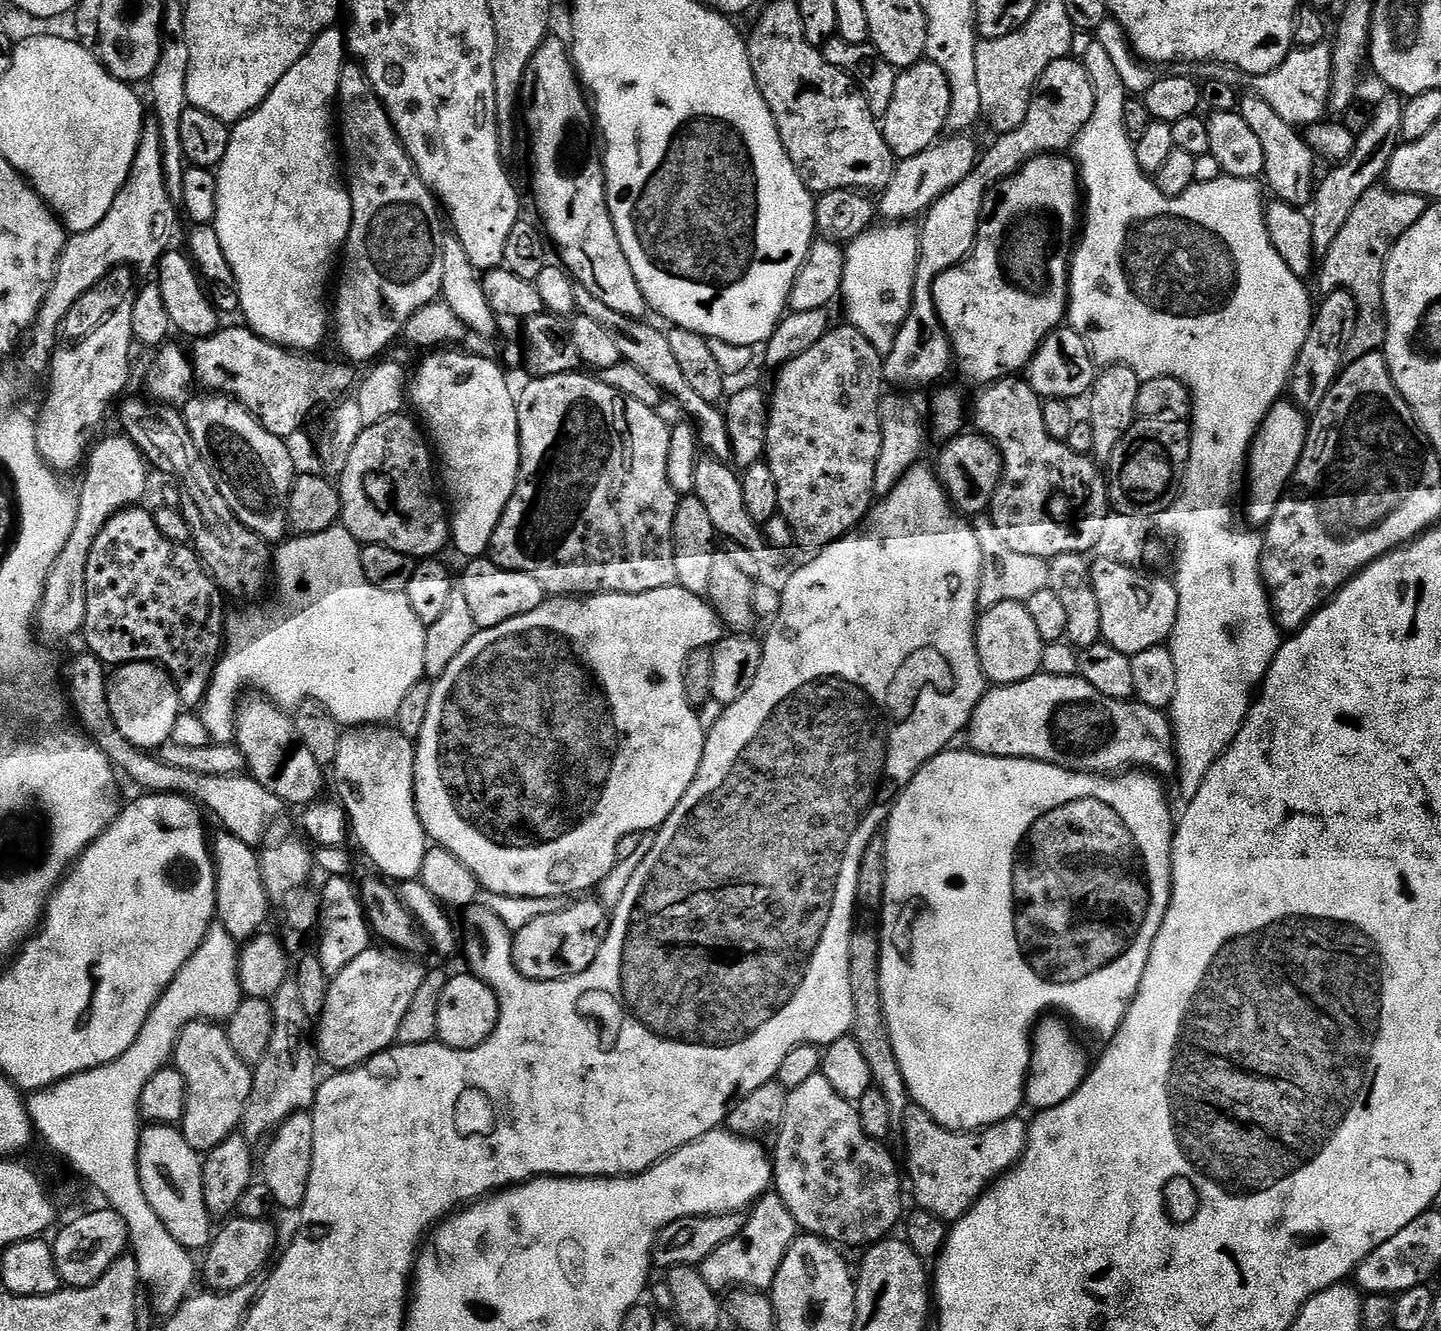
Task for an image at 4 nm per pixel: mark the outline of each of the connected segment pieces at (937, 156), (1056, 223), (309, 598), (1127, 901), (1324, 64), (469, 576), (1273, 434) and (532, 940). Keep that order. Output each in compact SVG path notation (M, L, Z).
M952 134L932 145L922 154L914 154L914 158L899 161L893 167L892 177L887 186L879 193L879 215L888 222L908 222L927 212L936 200L942 198L952 187L962 182L975 166L978 149L968 134Z
M1064 154L1033 156L1012 176L995 185L984 199L972 252L961 264L945 270L933 282L933 300L941 325L951 344L955 367L975 386L992 384L1027 369L1046 336L1066 320L1066 285L1070 249L1074 244L1072 224L1078 220L1082 188L1078 169Z
M337 526L322 530L318 534L310 534L309 536L293 535L291 538L285 539L277 547L280 549L275 549L274 588L276 584L276 601L273 604L266 605L265 608L248 606L245 607L248 608L245 612L240 612L237 616L231 617L229 615L227 617L223 634L223 653L216 663L216 668L213 670L212 681L209 682L204 702L198 709L198 715L215 743L232 744L236 739L236 713L242 699L240 688L248 688L244 690L259 690L277 708L285 710L295 710L305 700L313 700L315 704L322 705L342 726L380 726L385 722L395 721L402 698L406 698L406 693L410 691L410 686L417 684L424 676L426 625L418 618L418 614L414 614L414 609L410 606L404 591L391 592L390 590L378 590L378 586L374 586L368 581L360 561L361 547L362 545L359 540L355 540L343 526Z
M945 750L930 762L926 762L918 770L915 778L904 787L903 792L896 797L890 808L890 815L886 825L884 842L884 898L879 909L880 928L880 985L882 986L882 1002L888 1023L890 1042L894 1046L894 1054L898 1054L898 1066L902 1066L902 1078L906 1078L908 1095L915 1107L926 1110L934 1122L952 1132L978 1132L989 1128L1003 1120L1009 1120L1017 1115L1024 1104L1024 1083L1028 1077L1028 1064L1032 1061L1032 1042L1034 1029L1041 1019L1040 1016L1047 1008L1057 1008L1060 1012L1072 1016L1076 1024L1081 1024L1088 1032L1096 1036L1111 1038L1122 1026L1128 1013L1128 1007L1138 994L1138 986L1142 982L1142 974L1146 970L1146 962L1152 953L1154 942L1162 930L1164 920L1168 917L1168 908L1172 904L1172 889L1174 887L1174 861L1172 858L1172 839L1174 837L1174 816L1168 812L1160 812L1164 804L1164 788L1156 780L1155 775L1144 770L1129 770L1123 774L1107 776L1092 776L1088 772L1071 772L1041 760L1023 760L1022 758L1006 758L1005 756L983 756L980 752L971 750Z
M1329 43L1315 44L1310 48L1294 48L1281 66L1268 75L1255 77L1251 81L1251 91L1268 106L1273 107L1293 127L1307 128L1311 124L1321 123L1327 115L1331 73L1332 56Z
M472 558L465 564L468 565L465 566L464 573L458 576L458 590L464 595L466 603L470 605L470 610L474 613L477 629L502 626L502 622L510 622L510 618L530 614L530 610L538 610L538 606L543 604L546 599L542 582L538 582L538 578L530 578L530 574L500 568L490 558Z
M1291 402L1276 403L1260 423L1260 429L1252 439L1250 455L1246 461L1248 505L1245 506L1244 512L1248 515L1249 525L1266 526L1270 522L1278 502L1286 495L1286 489L1302 458L1302 450L1308 437L1308 426L1309 421L1305 415Z
M593 900L569 903L561 912L538 916L515 933L512 959L524 976L532 980L568 980L592 968L591 964L600 956L600 930L610 914L604 904Z

